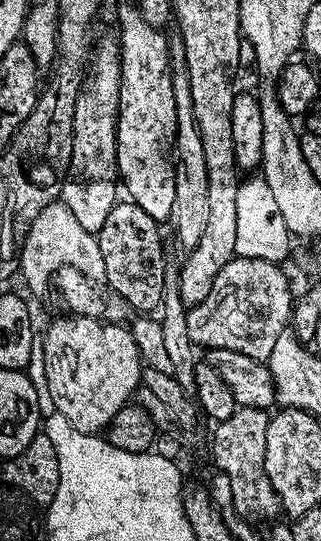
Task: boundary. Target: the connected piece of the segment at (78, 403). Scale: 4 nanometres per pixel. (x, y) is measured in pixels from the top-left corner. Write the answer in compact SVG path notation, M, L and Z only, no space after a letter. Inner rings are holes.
M66 316L59 318L41 338L41 354L43 350L43 378L47 381L45 394L51 397L54 413L65 416L73 428L86 434L99 434L106 431L111 417L132 401L133 395L140 389L145 369L139 356L137 344L133 344L133 336L126 325L104 322L97 318L81 318Z

